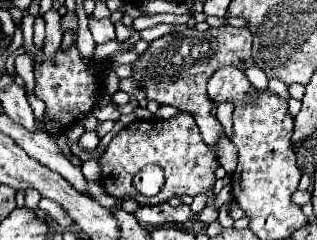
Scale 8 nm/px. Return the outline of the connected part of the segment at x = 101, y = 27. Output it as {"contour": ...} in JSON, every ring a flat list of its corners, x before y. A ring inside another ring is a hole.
{"contour":[[89,18,89,30,91,30,93,40,97,44,105,44,109,40,115,40,115,26,113,26,113,22,109,18,103,18,99,22]]}

